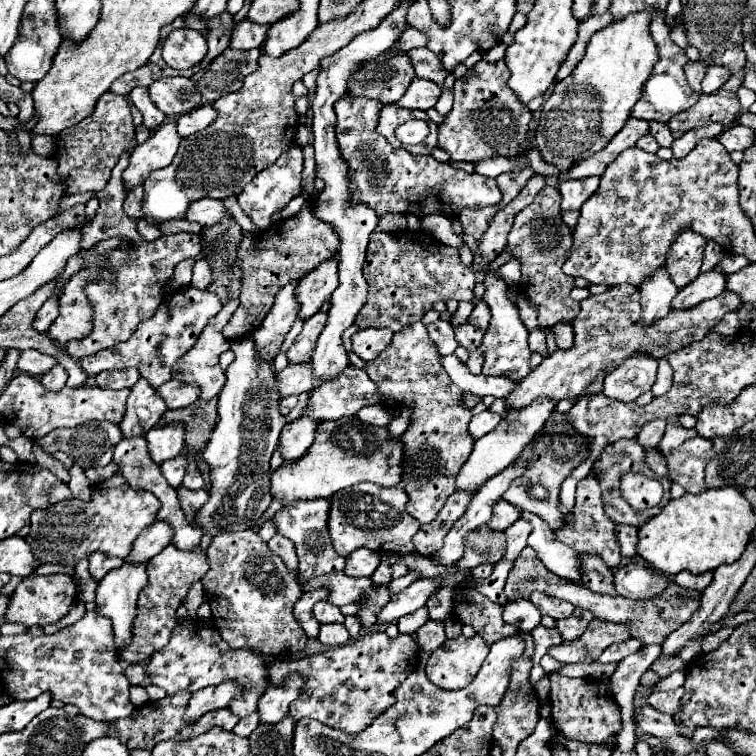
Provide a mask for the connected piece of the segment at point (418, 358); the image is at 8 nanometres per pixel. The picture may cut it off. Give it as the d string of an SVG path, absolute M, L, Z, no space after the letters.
M423 322L407 324L399 332L395 332L391 344L375 360L365 364L365 372L377 384L379 396L381 396L381 400L385 400L383 406L389 412L393 412L393 414L399 414L403 410L411 412L409 428L401 436L401 444L403 444L401 488L405 490L405 494L409 498L407 512L421 524L427 524L437 518L445 500L455 492L455 476L459 474L463 462L467 462L467 458L471 454L471 446L475 442L471 438L471 434L467 432L467 424L473 414L471 414L471 410L467 410L467 406L463 406L465 392L459 390L459 386L455 386L451 382L451 378L447 376L447 372L443 370L437 346L429 340L429 334L427 334L427 328Z

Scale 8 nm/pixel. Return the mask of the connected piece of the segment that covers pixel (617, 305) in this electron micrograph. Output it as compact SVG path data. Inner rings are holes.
M611 286L607 292L599 296L589 296L579 302L581 310L573 322L575 342L567 350L555 350L523 380L517 382L515 390L507 396L505 414L519 412L523 406L539 398L551 398L555 402L563 398L577 398L581 392L591 386L599 372L611 372L619 368L631 354L647 354L649 358L667 358L667 354L689 346L695 340L705 338L705 334L725 316L729 310L741 308L741 300L735 292L723 290L723 294L701 302L699 306L687 310L671 310L665 318L647 326L641 320L639 306L639 288L637 286Z

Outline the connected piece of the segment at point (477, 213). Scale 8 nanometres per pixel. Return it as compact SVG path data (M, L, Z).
M499 204L479 209L465 208L459 214L463 232L471 234L471 236L475 236L475 240L479 240L487 232L487 226L491 224L491 220L497 214L497 210L499 210Z

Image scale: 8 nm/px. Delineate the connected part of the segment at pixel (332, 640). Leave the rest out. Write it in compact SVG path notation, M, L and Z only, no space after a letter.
M321 624L321 632L319 632L319 642L327 644L327 646L337 646L337 644L345 644L349 640L349 632L343 624Z

